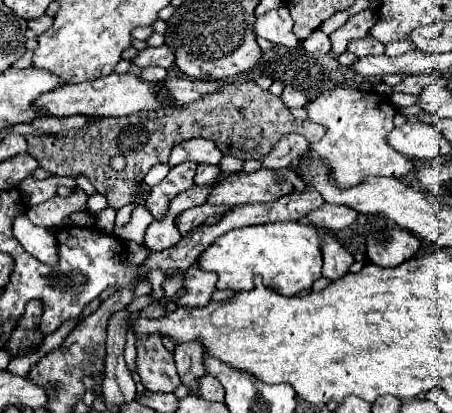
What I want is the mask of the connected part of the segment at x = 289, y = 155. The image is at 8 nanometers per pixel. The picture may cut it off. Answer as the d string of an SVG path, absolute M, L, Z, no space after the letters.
M287 134L261 160L261 168L281 170L281 168L293 166L305 154L305 146L307 146L307 140L301 134Z

